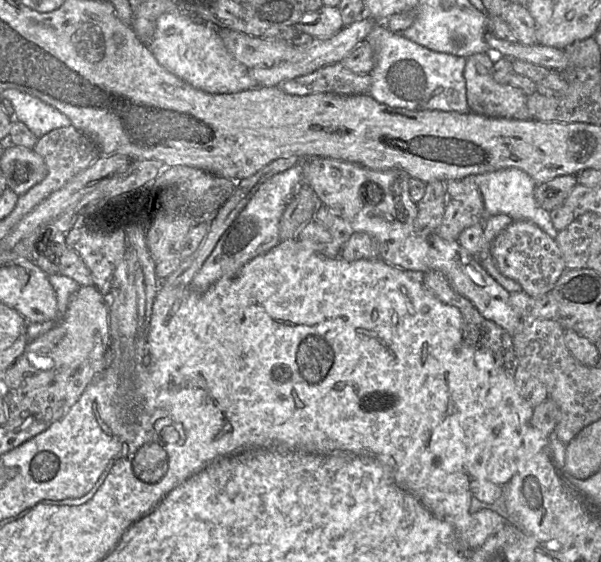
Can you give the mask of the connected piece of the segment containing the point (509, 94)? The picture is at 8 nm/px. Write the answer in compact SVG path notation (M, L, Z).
M489 49L484 53L473 54L466 58L464 78L469 110L473 113L492 118L527 120L531 119L527 107L527 95L519 88L509 84L497 83L492 77L496 57Z

